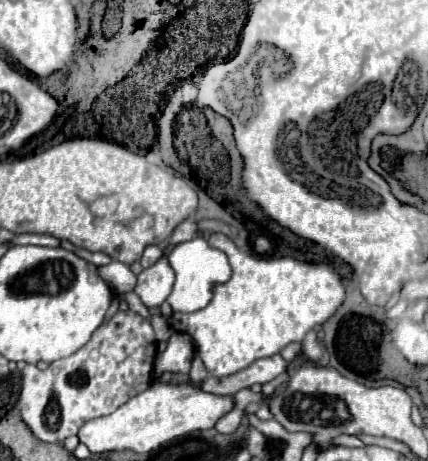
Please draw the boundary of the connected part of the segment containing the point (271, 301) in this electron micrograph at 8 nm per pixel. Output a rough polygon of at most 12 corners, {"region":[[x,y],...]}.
{"region":[[210,246],[232,276],[172,312],[218,378],[278,354],[344,302],[328,264]]}

